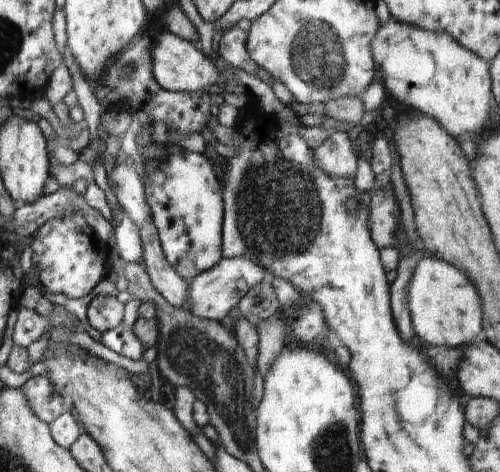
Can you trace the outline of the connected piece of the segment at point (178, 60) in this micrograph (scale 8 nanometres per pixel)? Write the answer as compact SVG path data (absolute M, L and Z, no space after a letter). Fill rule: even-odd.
M170 31L163 32L153 42L151 61L154 78L164 90L194 92L203 89L213 94L225 91L224 79L219 74L218 68L213 65L208 56L205 56L200 47Z

